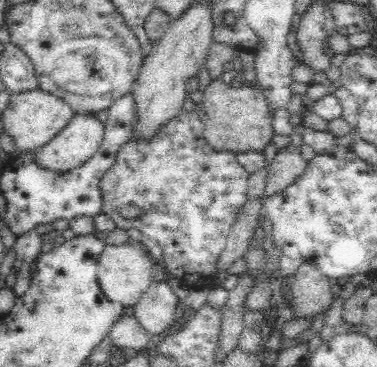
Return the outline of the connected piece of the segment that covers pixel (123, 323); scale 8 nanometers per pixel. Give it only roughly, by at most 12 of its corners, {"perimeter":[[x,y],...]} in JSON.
{"perimeter":[[134,315],[110,328],[112,345],[148,349],[149,333]]}

